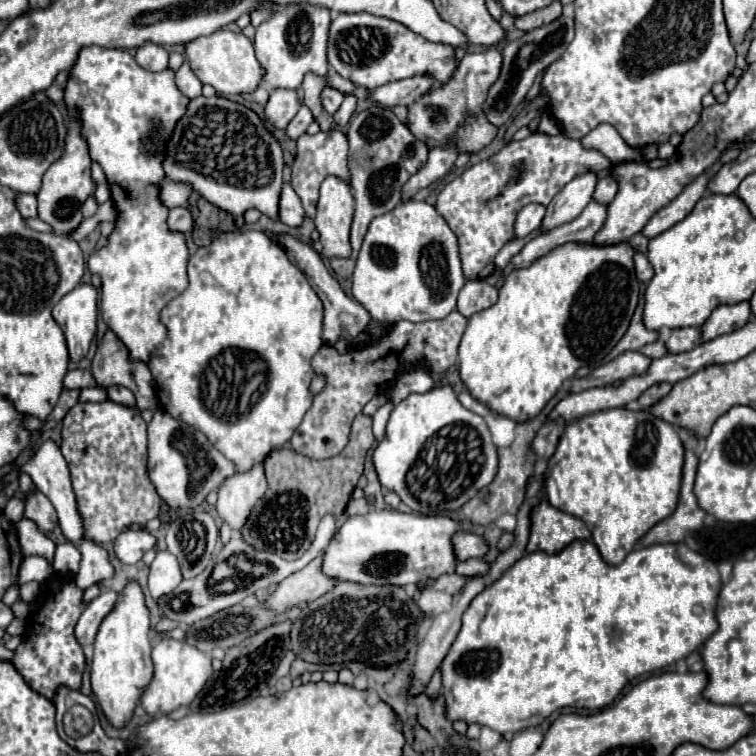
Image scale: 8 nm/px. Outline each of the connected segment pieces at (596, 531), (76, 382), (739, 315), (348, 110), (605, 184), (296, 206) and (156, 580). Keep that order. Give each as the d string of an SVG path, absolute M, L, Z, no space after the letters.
M604 409L574 419L566 425L556 453L548 459L544 493L550 505L582 519L590 529L602 559L608 565L618 565L652 525L666 519L676 509L682 481L682 463L682 441L668 421L652 415L646 409Z
M76 369L76 371L68 371L64 379L64 387L66 389L86 389L86 387L98 387L98 383L90 371Z
M746 301L736 303L736 305L720 305L706 319L706 323L700 327L702 341L706 343L706 341L712 341L724 333L730 333L730 331L742 327L750 317L752 317L750 303L746 303Z
M346 95L346 97L344 97L340 109L334 113L334 121L336 121L340 127L348 125L348 121L350 121L354 109L356 109L356 103L358 103L358 99L356 99L354 95Z
M604 177L598 181L596 185L596 191L594 191L594 199L598 203L610 203L618 193L618 181L614 177Z
M284 185L280 195L280 221L288 227L300 227L304 221L304 209L300 197L290 185Z
M156 549L156 559L150 565L150 575L148 575L150 595L158 599L160 595L166 595L172 589L176 589L180 581L182 581L182 571L178 559L170 551Z

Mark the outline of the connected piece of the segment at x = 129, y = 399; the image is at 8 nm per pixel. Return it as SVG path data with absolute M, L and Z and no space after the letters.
M110 385L104 389L108 393L108 399L110 401L116 401L116 403L124 403L124 405L134 405L134 395L126 389L126 387L120 387L120 385Z

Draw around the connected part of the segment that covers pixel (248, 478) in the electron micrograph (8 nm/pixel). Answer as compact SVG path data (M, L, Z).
M256 465L246 473L236 473L226 479L218 489L218 515L234 531L242 531L248 517L254 511L254 505L264 497L266 477L264 467Z

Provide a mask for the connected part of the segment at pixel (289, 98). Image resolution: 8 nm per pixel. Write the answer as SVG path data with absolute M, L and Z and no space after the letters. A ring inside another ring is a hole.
M276 89L274 93L270 93L270 99L264 107L264 115L276 129L286 129L300 105L302 101L298 97L298 91Z

